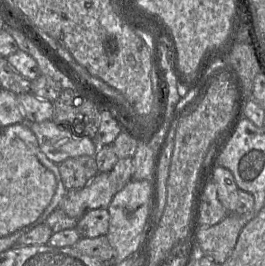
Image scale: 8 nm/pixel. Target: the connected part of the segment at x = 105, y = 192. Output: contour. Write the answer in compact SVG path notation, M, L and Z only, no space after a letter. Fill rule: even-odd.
M98 173L84 187L68 190L59 208L68 216L79 220L89 210L108 208L116 193L110 173Z

